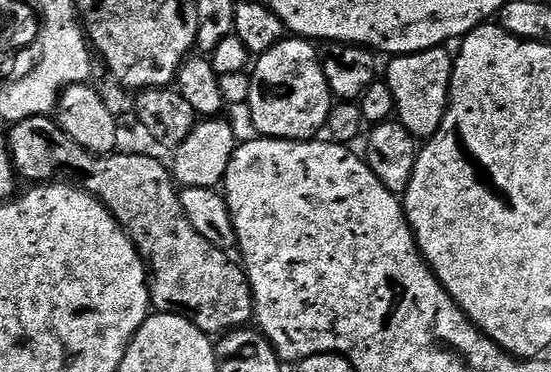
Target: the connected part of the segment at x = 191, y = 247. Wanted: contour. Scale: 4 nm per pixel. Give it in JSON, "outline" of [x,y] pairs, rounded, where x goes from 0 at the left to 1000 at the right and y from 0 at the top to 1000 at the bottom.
{"outline":[[[214,411],[211,444],[269,449],[247,465],[272,487],[279,551],[247,551],[240,567],[221,573],[203,562],[200,578],[236,640],[265,715],[265,774],[272,782],[274,828],[287,841],[336,847],[383,906],[445,882],[452,871],[446,866],[461,858],[461,790],[454,785],[446,731],[430,704],[425,710],[416,696],[417,685],[408,672],[374,645],[350,610],[330,556],[325,505],[303,441],[299,449],[290,430],[265,411]]]}

